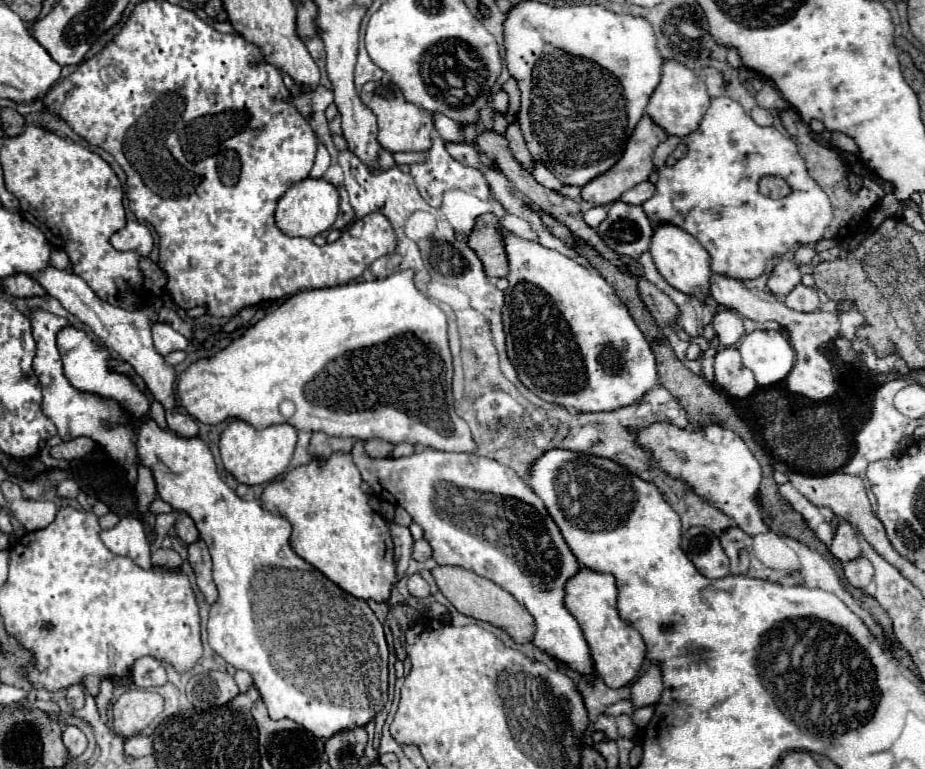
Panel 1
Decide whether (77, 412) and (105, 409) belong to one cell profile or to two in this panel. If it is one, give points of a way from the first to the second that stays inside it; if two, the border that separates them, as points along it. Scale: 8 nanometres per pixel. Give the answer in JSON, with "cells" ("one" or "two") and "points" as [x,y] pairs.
{"cells":"one","points":[[77,410]]}

